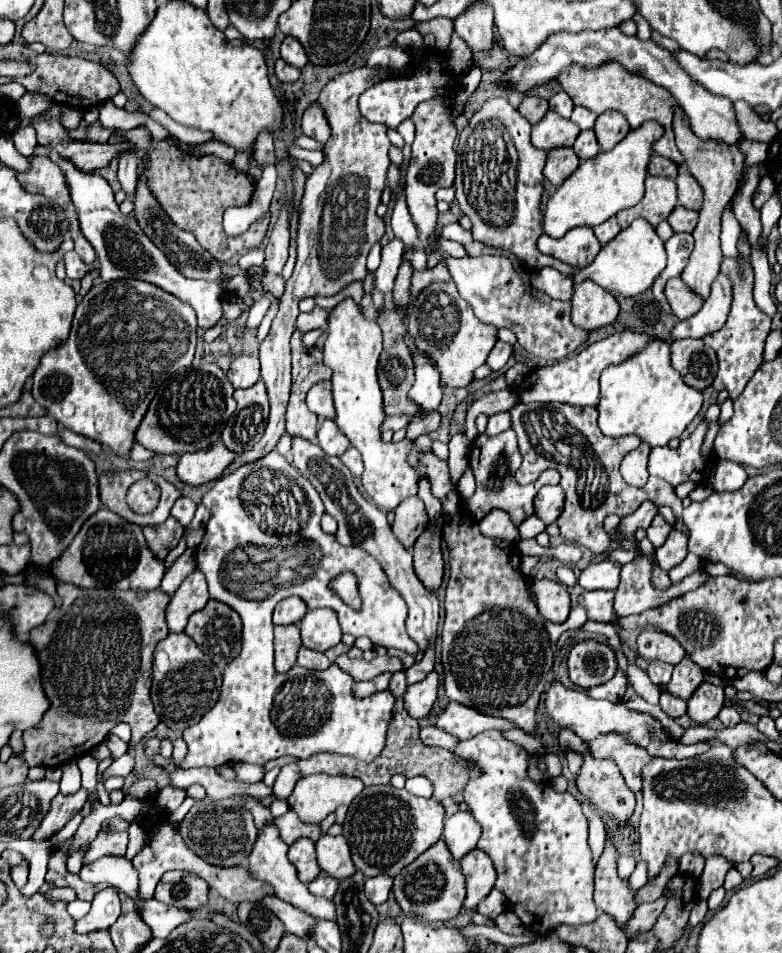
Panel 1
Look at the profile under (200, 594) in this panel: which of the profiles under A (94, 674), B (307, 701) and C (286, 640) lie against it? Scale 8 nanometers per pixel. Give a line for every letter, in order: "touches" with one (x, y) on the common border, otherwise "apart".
A: touches (165, 615)
B: touches (205, 580)
C: apart

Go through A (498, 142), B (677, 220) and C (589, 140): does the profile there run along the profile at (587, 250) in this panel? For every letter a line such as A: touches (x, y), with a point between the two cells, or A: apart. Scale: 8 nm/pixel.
A: touches (552, 256)
B: apart
C: apart

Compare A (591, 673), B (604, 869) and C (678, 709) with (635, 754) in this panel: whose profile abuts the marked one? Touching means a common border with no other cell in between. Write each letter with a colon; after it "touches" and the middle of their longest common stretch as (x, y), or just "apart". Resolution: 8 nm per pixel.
A: apart
B: apart
C: apart

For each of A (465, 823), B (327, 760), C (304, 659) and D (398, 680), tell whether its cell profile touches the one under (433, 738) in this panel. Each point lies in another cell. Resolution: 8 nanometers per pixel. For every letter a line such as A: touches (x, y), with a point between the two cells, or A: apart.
A: apart
B: touches (429, 745)
C: apart
D: apart

